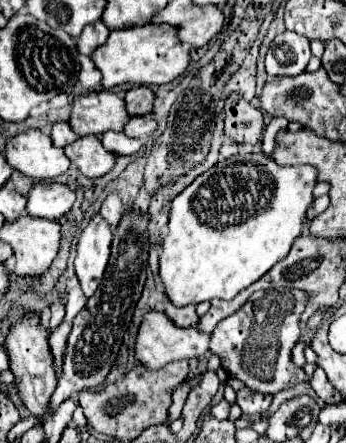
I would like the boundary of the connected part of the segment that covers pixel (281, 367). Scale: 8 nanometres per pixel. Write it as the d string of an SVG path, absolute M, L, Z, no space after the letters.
M263 290L253 292L249 300L229 318L223 318L211 334L211 352L221 358L229 376L241 380L247 388L263 394L277 394L307 380L303 368L291 362L291 350L301 338L299 318L305 310L307 294L301 290Z

